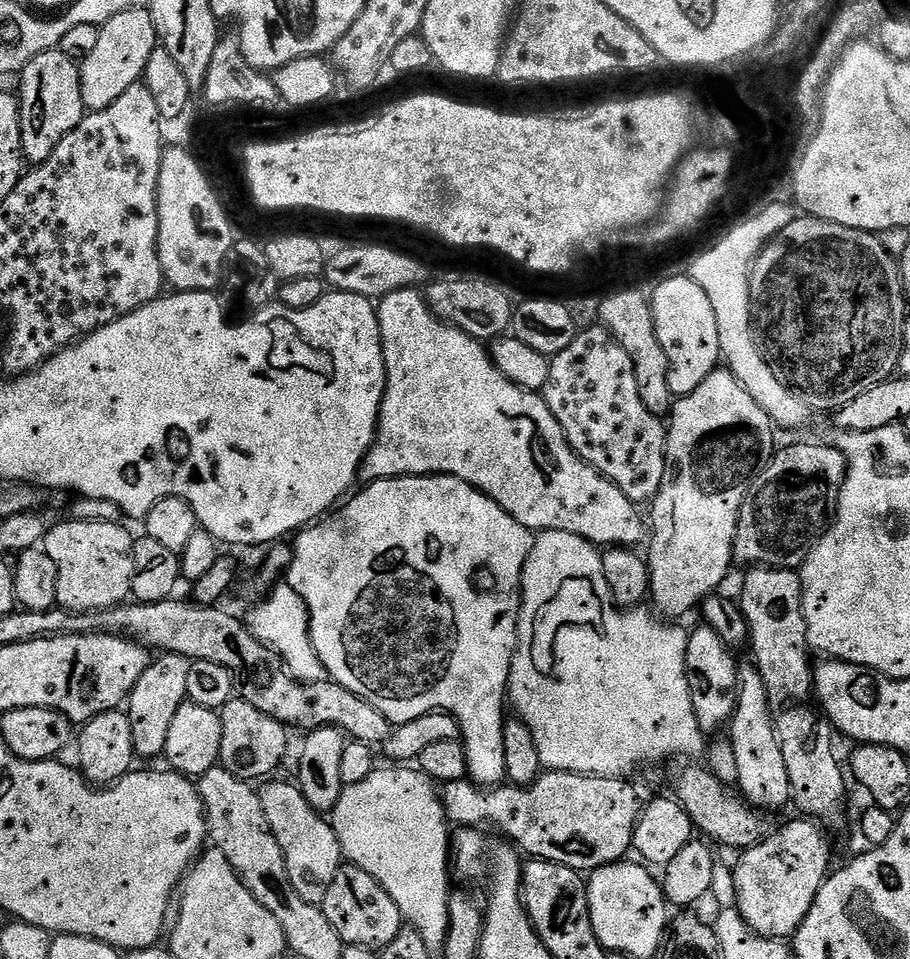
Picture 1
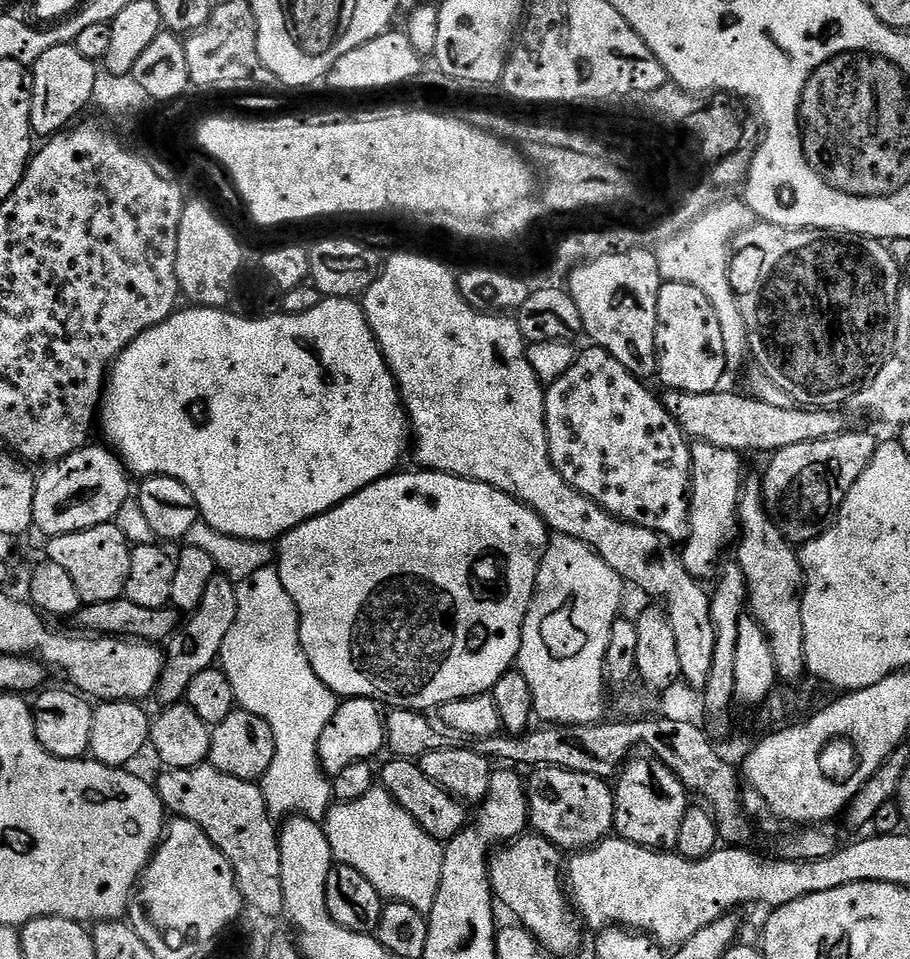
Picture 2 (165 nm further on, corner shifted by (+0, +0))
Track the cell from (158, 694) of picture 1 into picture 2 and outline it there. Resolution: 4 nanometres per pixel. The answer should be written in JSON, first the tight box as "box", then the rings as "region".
{"box":[154,574,237,705],"region":[[[223,574],[210,578],[202,602],[195,612],[185,619],[188,621],[185,624],[183,621],[167,641],[164,669],[160,675],[160,681],[156,683],[154,693],[155,699],[161,700],[161,705],[181,703],[187,697],[188,687],[190,682],[194,682],[194,677],[219,661],[222,642],[226,634],[230,634],[230,626],[234,626],[234,618],[237,614],[236,584]]]}

